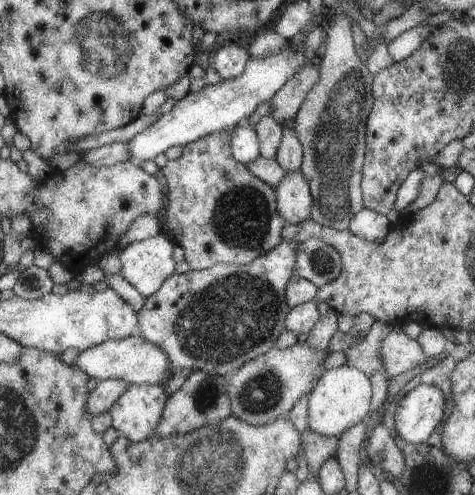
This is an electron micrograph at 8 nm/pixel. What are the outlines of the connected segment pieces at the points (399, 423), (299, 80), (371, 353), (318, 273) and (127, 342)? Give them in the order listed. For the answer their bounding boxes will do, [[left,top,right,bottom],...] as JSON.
[[395,384,447,444],[268,61,320,124],[343,321,394,376],[295,237,341,287],[76,333,174,385]]

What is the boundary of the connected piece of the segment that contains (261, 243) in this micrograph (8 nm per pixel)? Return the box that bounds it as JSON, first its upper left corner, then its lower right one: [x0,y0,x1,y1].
[161,129,286,270]

